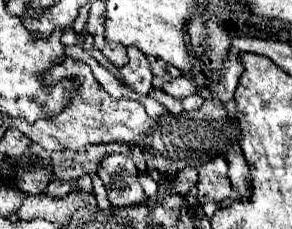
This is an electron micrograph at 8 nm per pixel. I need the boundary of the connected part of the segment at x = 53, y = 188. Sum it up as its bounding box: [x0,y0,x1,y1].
[45,179,79,199]

